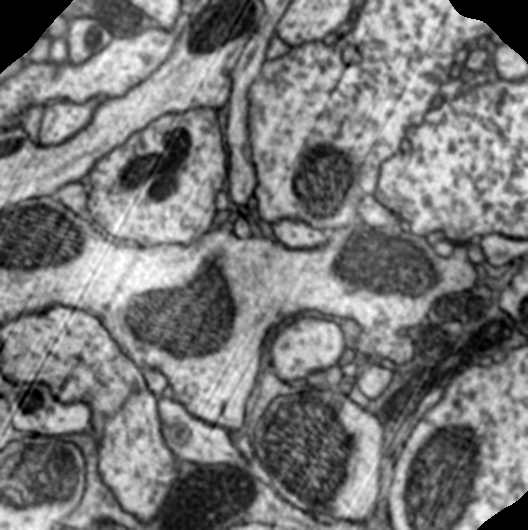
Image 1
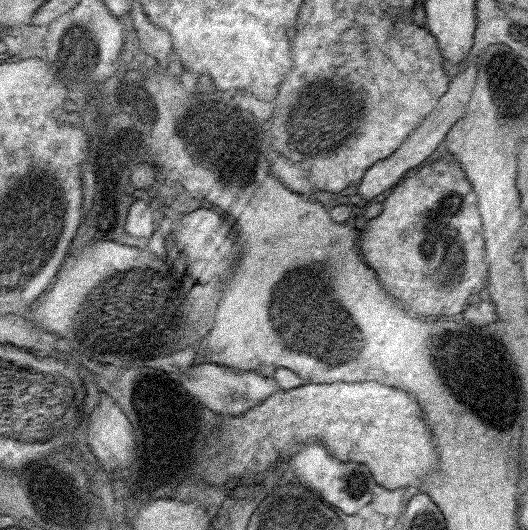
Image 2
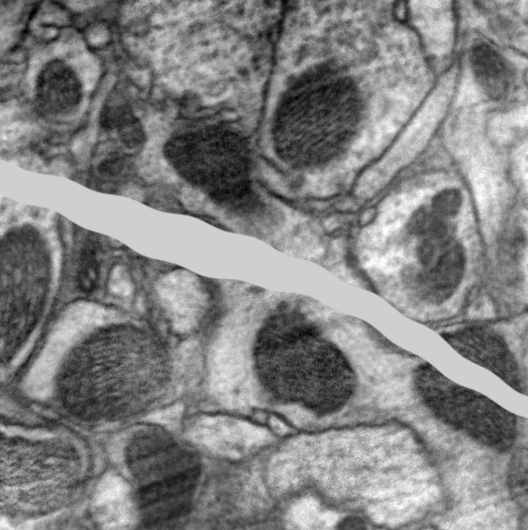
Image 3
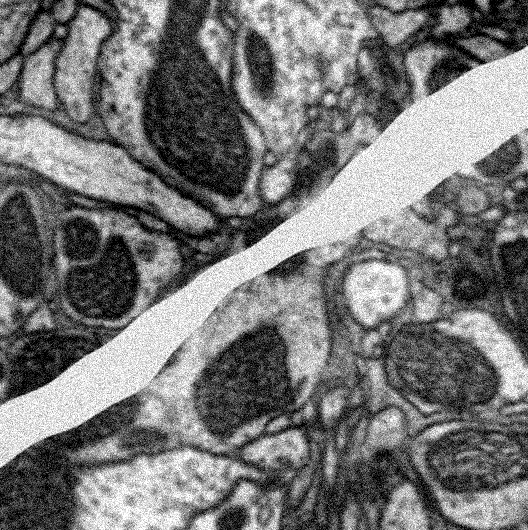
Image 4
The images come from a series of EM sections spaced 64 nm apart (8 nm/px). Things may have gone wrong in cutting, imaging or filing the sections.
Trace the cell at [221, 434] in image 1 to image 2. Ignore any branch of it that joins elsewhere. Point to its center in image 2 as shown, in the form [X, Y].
[227, 391]

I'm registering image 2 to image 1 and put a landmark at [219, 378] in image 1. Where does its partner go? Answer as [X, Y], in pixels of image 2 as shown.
[248, 331]

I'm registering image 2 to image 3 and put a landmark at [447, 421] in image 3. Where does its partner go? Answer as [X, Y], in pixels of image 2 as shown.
[451, 393]

